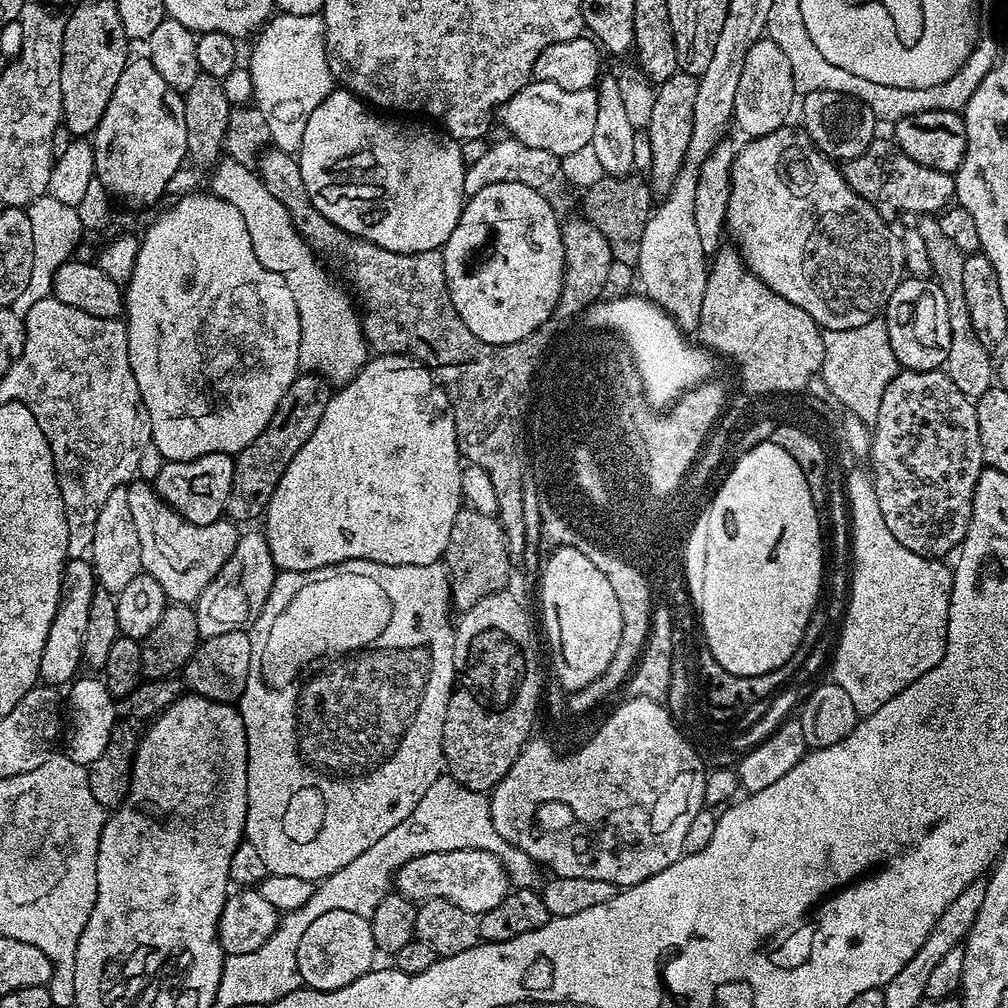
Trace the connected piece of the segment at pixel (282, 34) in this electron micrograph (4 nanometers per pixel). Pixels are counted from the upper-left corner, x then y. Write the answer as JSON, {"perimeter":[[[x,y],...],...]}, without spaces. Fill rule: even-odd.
{"perimeter":[[[280,12],[259,29],[259,36],[260,41],[253,46],[252,57],[246,63],[254,88],[254,104],[262,110],[266,126],[270,126],[272,144],[283,152],[296,154],[310,114],[334,91],[326,58],[324,17]]]}

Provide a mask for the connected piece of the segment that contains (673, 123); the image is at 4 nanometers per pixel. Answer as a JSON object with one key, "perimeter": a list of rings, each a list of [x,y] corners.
{"perimeter":[[[678,70],[670,78],[659,81],[655,95],[653,113],[646,127],[653,154],[650,185],[653,193],[666,194],[671,190],[674,178],[686,158],[686,146],[690,146],[690,130],[694,130],[694,98],[698,98],[698,79]]]}

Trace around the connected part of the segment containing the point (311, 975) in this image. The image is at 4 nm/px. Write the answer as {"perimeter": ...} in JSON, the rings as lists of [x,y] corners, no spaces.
{"perimeter":[[[330,910],[310,922],[298,944],[298,970],[301,983],[319,992],[349,985],[373,969],[376,958],[371,921],[348,910]]]}

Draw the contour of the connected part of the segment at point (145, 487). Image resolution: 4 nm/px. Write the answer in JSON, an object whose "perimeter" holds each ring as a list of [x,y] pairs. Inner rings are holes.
{"perimeter":[[[141,478],[127,485],[130,498],[130,515],[134,517],[134,527],[138,530],[138,543],[142,546],[142,569],[162,586],[169,601],[191,605],[206,590],[213,578],[226,566],[230,554],[234,554],[236,543],[240,541],[241,529],[231,519],[215,520],[210,526],[198,526],[165,502],[156,493],[155,487]]]}

